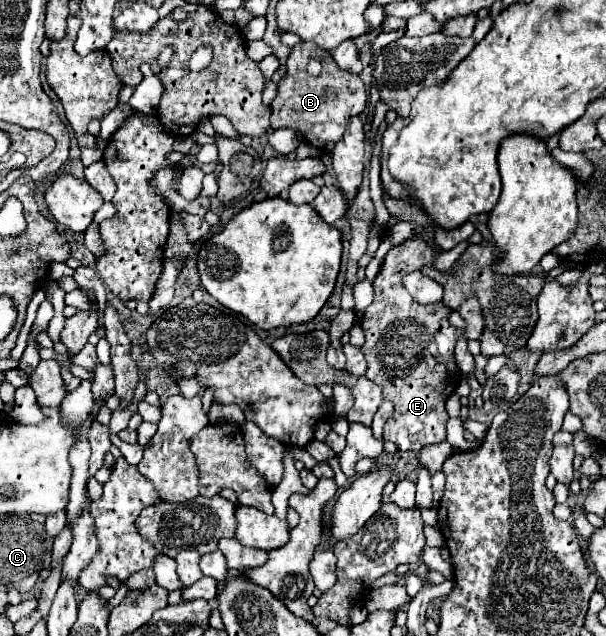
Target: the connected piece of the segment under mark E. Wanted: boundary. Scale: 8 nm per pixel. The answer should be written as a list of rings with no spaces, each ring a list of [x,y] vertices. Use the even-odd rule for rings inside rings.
[[[408,239],[390,249],[372,283],[374,301],[360,321],[366,337],[366,343],[362,345],[362,353],[368,361],[366,377],[376,385],[382,385],[384,399],[394,405],[394,413],[384,425],[384,441],[396,443],[400,451],[420,451],[424,445],[446,439],[448,413],[444,405],[460,381],[460,371],[454,361],[454,345],[458,339],[454,335],[458,335],[458,331],[448,321],[452,309],[442,303],[420,305],[402,285],[404,275],[422,269],[424,265],[434,267],[434,255],[436,251],[420,239]],[[434,335],[448,335],[450,351],[446,355],[440,355]]]

